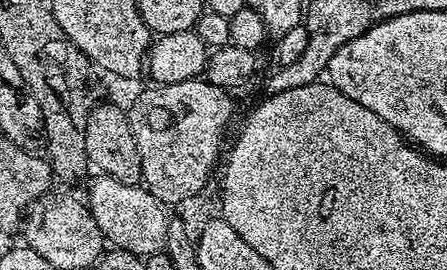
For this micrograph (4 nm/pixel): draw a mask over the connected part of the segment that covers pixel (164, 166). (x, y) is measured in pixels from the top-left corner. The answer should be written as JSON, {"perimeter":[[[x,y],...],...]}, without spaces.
{"perimeter":[[[197,79],[194,81],[183,81],[182,83],[170,83],[169,85],[153,84],[152,89],[144,89],[132,101],[132,106],[127,106],[126,112],[128,115],[128,122],[130,123],[130,131],[134,131],[134,143],[138,143],[138,156],[142,158],[142,175],[140,180],[143,188],[147,189],[150,195],[154,195],[154,199],[158,199],[160,204],[165,207],[171,205],[180,205],[183,201],[188,201],[191,197],[196,197],[208,185],[208,180],[212,177],[212,168],[221,160],[222,151],[220,155],[220,148],[224,145],[224,136],[228,133],[228,124],[232,121],[232,116],[236,113],[236,105],[233,94],[227,93],[220,87],[214,87],[209,84],[206,79]]]}

